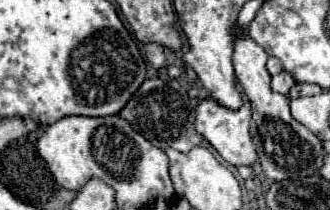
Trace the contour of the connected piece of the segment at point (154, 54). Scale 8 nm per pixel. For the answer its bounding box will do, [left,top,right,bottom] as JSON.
[144,43,166,69]

